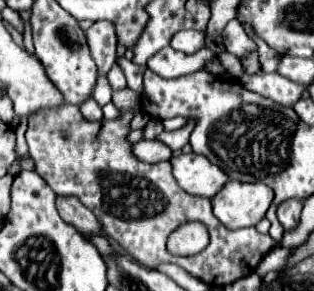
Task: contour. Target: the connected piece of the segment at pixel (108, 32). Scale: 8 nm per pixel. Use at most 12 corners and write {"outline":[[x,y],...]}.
{"outline":[[96,21],[86,31],[98,77],[106,75],[116,57],[116,29]]}

